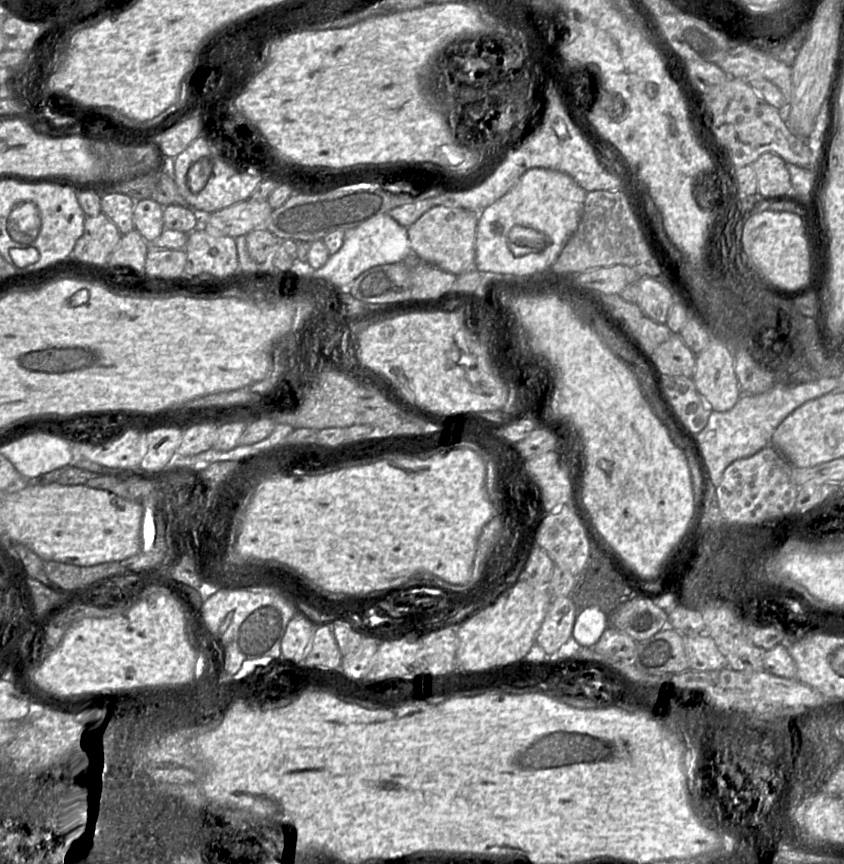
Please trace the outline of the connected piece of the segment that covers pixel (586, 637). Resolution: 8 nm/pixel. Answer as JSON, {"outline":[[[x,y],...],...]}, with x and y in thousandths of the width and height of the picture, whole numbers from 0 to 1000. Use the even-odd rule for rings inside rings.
{"outline":[[[697,704],[684,712],[678,737],[690,748],[704,748],[719,726],[719,712],[710,704]]]}

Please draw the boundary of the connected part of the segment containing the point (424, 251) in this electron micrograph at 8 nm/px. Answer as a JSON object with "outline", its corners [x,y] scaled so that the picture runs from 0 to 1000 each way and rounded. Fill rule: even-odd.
{"outline":[[[528,238],[512,240],[482,264],[487,292],[501,304],[515,307],[539,318],[545,318],[552,313],[565,313],[563,273],[569,245]]]}

